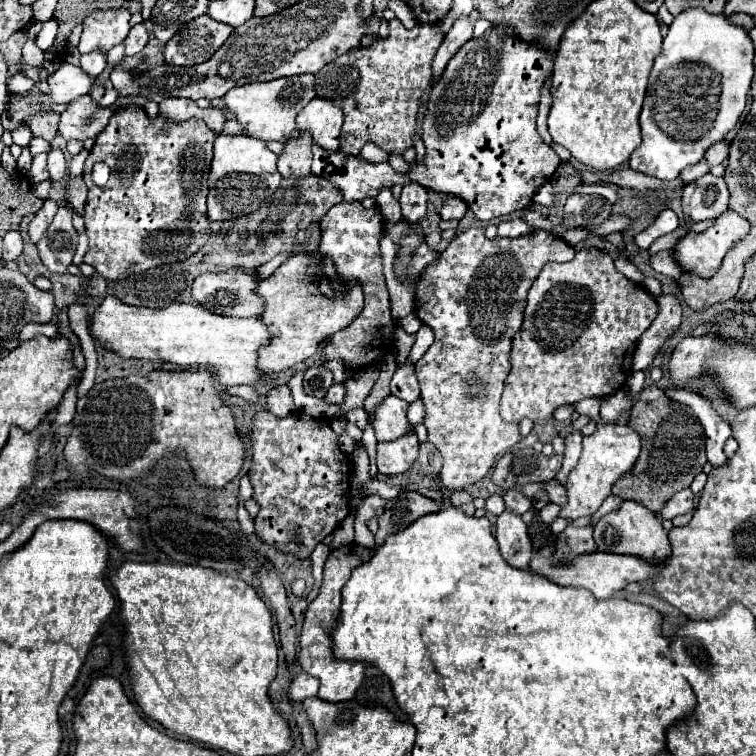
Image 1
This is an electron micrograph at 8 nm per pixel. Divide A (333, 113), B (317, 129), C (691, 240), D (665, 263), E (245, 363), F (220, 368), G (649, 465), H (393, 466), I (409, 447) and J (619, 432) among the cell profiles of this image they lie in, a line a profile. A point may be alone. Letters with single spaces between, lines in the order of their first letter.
A B
C
D
E F
G
H I
J

